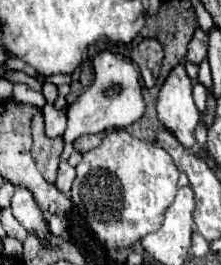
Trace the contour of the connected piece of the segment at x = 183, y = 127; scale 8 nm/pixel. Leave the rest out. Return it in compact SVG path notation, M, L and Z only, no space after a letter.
M178 64L168 74L156 106L160 122L176 134L184 148L192 148L196 142L194 130L200 122L200 112L192 100L192 80L188 78L184 64Z

